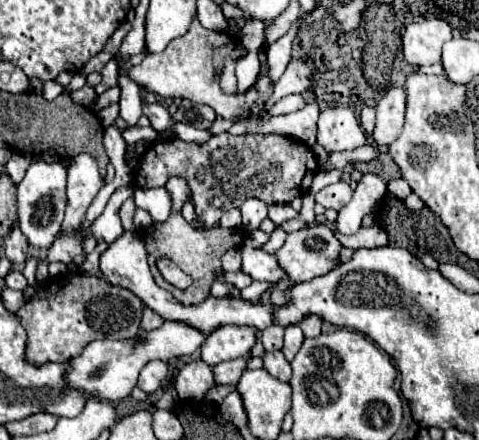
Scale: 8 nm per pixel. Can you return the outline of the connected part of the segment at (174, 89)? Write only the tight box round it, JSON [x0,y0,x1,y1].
[128,19,272,121]

